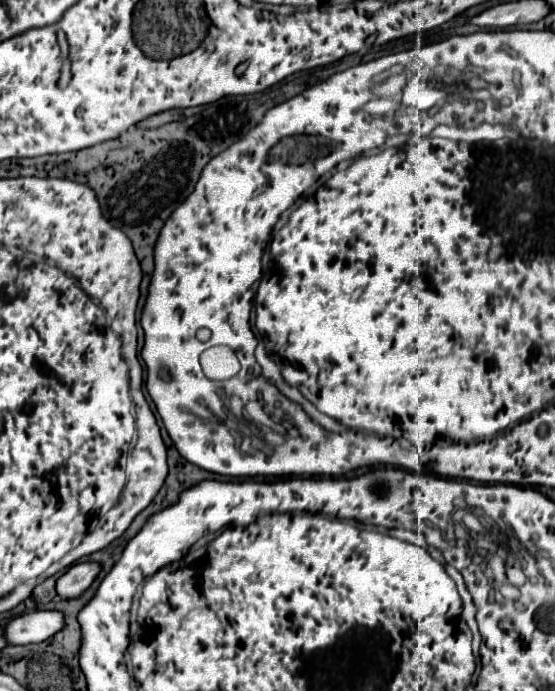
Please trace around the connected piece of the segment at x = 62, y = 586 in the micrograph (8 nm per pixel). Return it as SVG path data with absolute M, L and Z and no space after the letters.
M80 562L74 564L66 574L62 574L56 582L56 590L62 598L78 598L100 574L102 564L98 562Z

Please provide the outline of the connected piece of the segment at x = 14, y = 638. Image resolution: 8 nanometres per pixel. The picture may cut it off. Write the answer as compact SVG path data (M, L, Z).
M34 610L14 618L6 626L6 640L10 644L34 644L44 642L58 634L66 626L64 612L60 610Z

